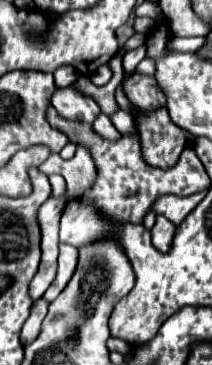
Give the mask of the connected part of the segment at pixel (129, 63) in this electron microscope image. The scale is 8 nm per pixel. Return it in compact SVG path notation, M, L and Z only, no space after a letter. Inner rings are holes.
M146 45L144 47L138 47L138 49L134 49L134 51L130 51L130 53L126 53L126 71L128 73L134 73L134 69L136 69L136 65L142 61L146 57Z

